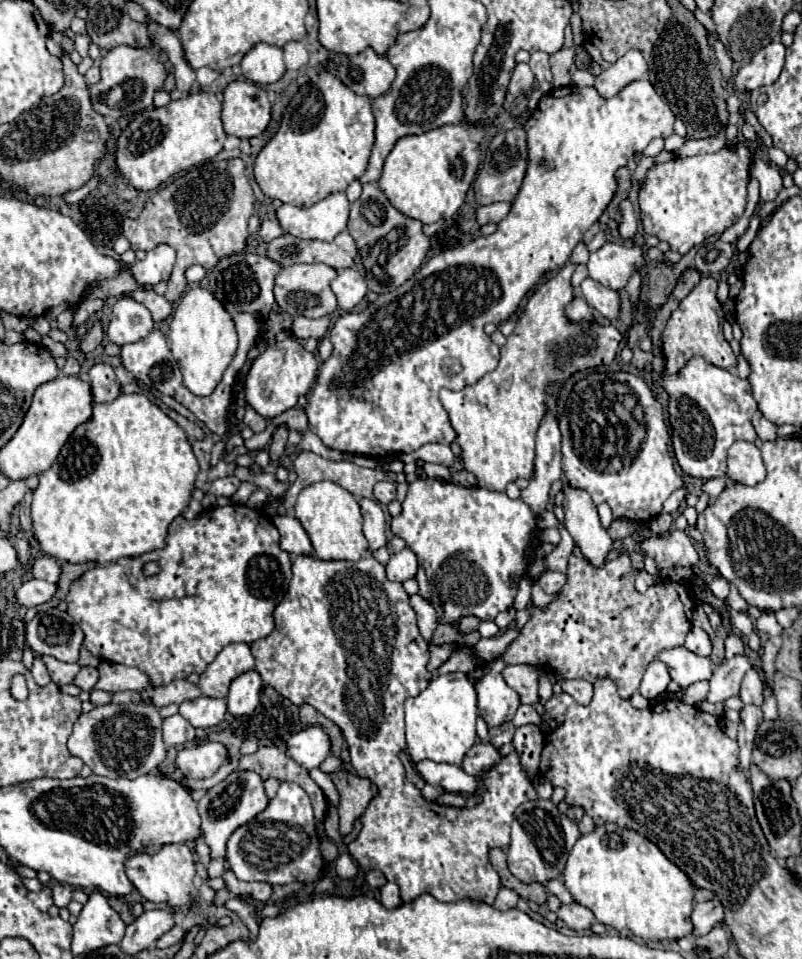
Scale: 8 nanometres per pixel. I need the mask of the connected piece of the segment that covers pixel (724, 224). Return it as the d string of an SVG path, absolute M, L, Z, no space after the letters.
M741 142L733 150L723 148L715 154L699 154L691 158L673 158L649 168L647 178L643 180L643 190L639 192L639 208L645 234L653 234L663 242L669 242L671 250L687 254L691 242L703 242L713 234L721 234L744 213L747 205L747 185L749 182L749 164L751 152Z

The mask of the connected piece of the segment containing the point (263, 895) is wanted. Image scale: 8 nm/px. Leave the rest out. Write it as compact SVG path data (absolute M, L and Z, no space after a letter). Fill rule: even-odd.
M227 870L223 874L223 878L225 878L225 884L227 884L227 890L231 894L235 894L235 896L253 898L253 900L263 902L263 904L269 900L271 886L267 882L243 882L243 880L237 880L231 870Z

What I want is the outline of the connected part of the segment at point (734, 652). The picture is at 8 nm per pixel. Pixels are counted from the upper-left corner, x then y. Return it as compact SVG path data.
M729 634L725 638L725 650L727 650L725 656L733 658L733 656L739 656L739 654L745 652L745 644L743 644L743 640L737 634Z

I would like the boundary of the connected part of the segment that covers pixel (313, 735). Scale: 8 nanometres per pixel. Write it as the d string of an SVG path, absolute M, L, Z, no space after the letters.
M311 726L287 740L287 752L297 764L313 770L319 768L321 762L331 754L331 740L321 726Z

